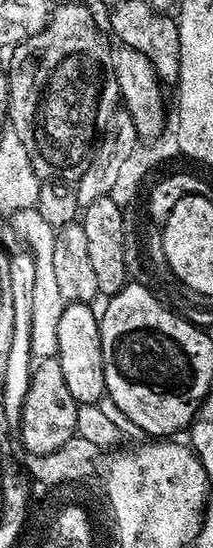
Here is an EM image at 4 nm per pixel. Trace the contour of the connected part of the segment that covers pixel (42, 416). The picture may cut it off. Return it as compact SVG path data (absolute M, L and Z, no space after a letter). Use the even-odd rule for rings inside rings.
M56 357L42 358L32 367L30 372L30 384L27 387L27 394L23 399L22 410L20 413L20 448L26 450L26 455L46 454L55 452L55 448L63 448L67 440L75 437L77 432L77 407L78 403L75 396L71 396L71 391L67 389L67 383L63 377L63 368Z

